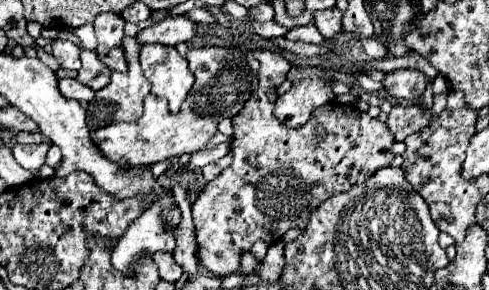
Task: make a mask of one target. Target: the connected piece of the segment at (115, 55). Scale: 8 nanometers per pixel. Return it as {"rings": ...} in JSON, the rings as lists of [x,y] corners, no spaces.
{"rings":[[[117,47],[117,49],[113,49],[109,55],[101,57],[101,61],[103,61],[109,69],[115,69],[115,71],[125,71],[125,69],[127,69],[127,63],[125,63],[123,49],[121,49],[121,47]]]}

